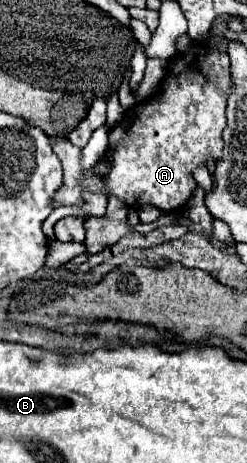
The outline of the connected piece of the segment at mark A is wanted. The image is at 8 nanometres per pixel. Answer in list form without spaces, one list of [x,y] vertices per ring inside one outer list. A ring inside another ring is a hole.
[[[193,45],[187,57],[169,63],[171,67],[159,95],[135,103],[125,113],[125,121],[109,131],[105,159],[111,167],[105,179],[97,179],[91,169],[81,175],[81,149],[73,147],[67,139],[59,139],[53,145],[63,165],[63,187],[57,191],[57,207],[79,205],[83,185],[103,195],[117,195],[131,209],[153,205],[163,211],[177,211],[189,201],[195,189],[191,171],[207,163],[207,159],[215,161],[217,155],[221,155],[221,133],[227,121],[225,95],[229,93],[229,57],[227,53],[209,53],[205,45]],[[195,47],[203,47],[203,55]]]

